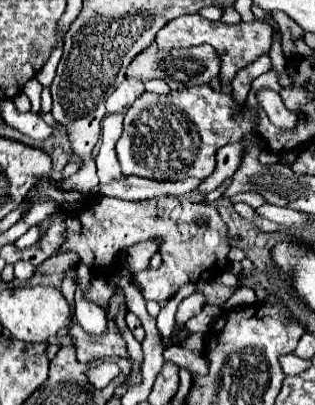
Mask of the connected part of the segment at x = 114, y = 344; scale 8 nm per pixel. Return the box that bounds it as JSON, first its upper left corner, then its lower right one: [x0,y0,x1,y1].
[70,321,126,363]

